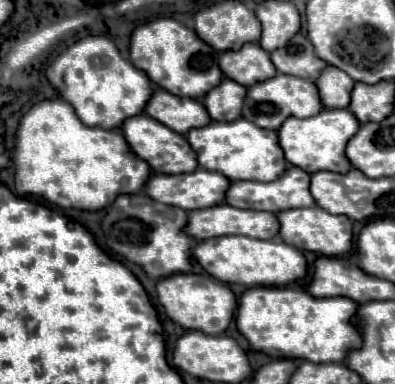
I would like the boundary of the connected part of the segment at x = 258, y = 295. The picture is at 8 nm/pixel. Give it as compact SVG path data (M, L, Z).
M250 288L242 294L236 324L254 350L276 358L302 358L310 362L344 362L348 352L362 346L360 326L352 324L358 304L350 298L314 298L294 288Z

